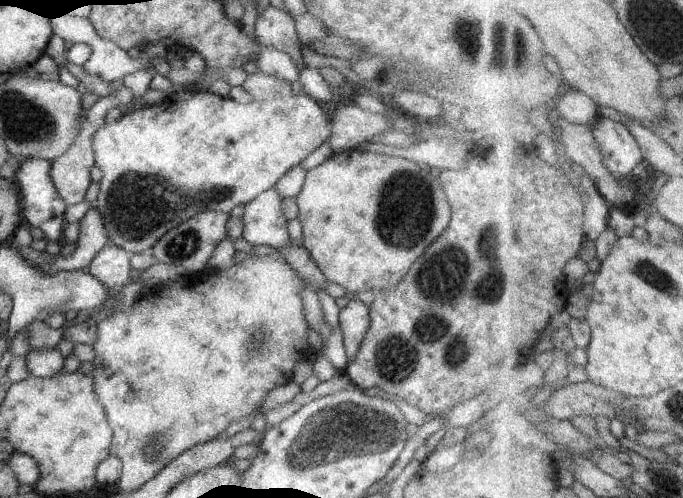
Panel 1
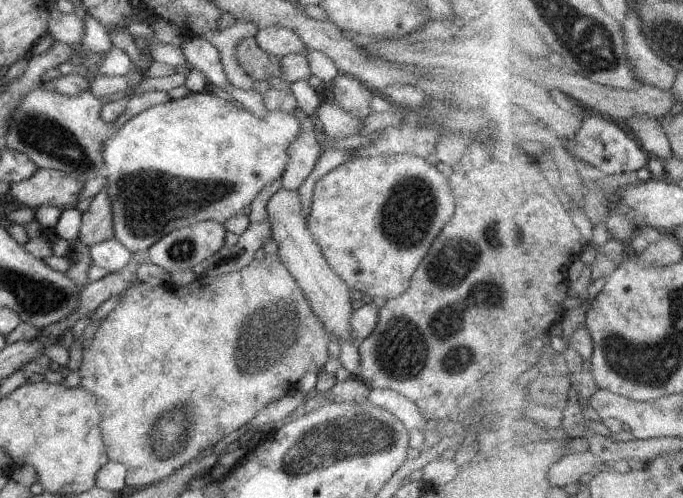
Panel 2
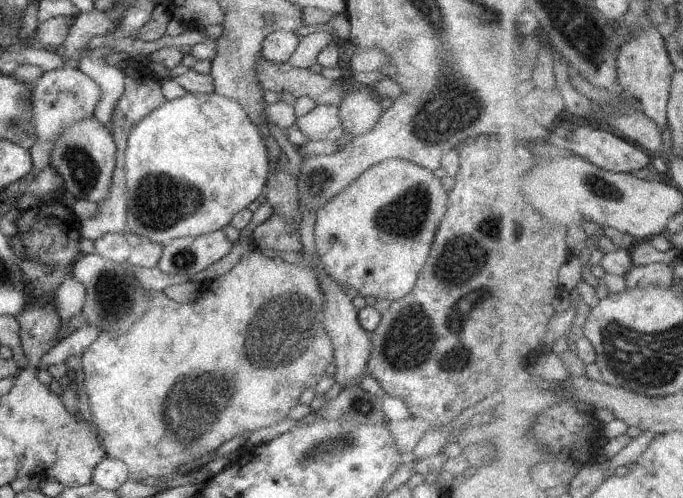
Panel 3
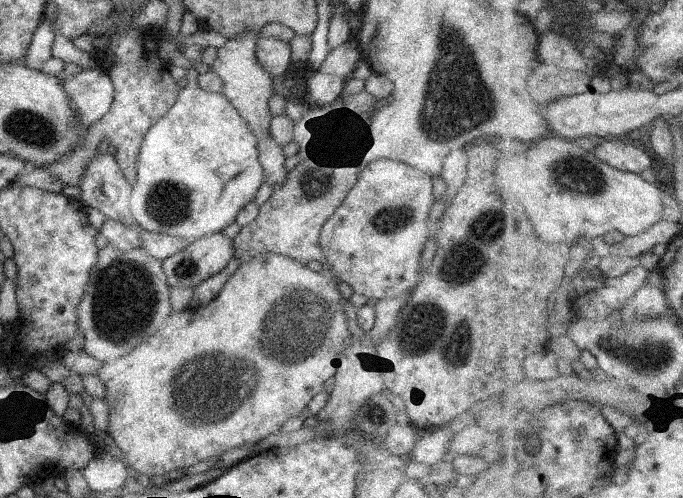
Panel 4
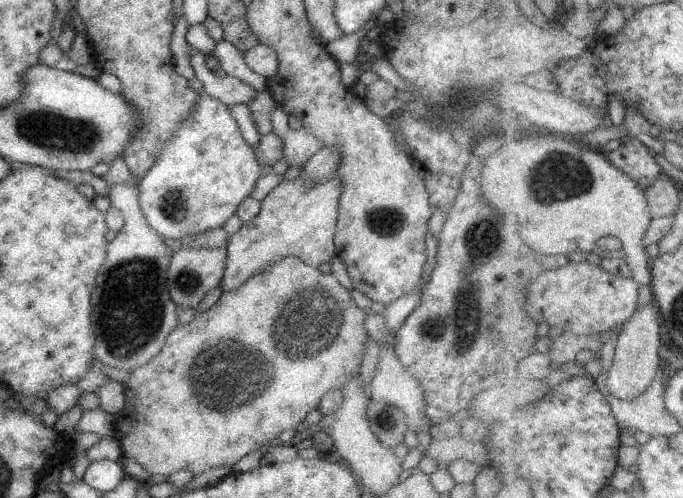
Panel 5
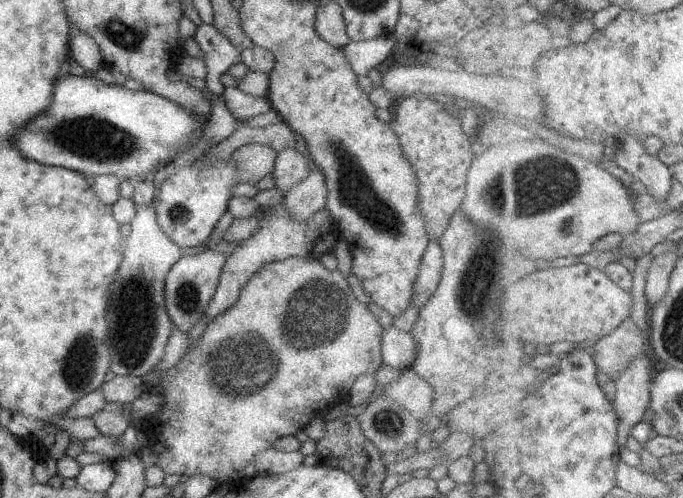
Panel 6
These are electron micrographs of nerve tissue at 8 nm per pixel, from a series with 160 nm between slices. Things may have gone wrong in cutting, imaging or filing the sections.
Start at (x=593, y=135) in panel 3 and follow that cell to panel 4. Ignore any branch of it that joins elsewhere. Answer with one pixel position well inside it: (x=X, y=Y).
(x=629, y=158)

